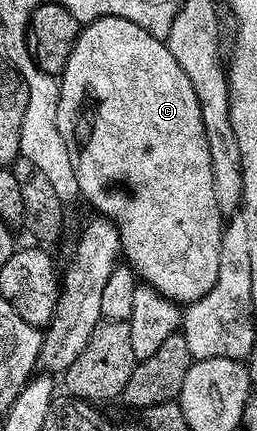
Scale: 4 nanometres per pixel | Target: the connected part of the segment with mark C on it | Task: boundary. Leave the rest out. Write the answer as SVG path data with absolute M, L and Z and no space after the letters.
M101 17L98 21L88 22L82 28L80 35L75 39L75 47L71 47L71 55L67 55L67 63L59 80L59 135L63 135L63 143L67 143L67 151L71 155L71 167L75 171L78 194L82 198L85 196L97 208L94 210L98 214L108 217L116 224L124 260L144 284L150 285L167 299L178 303L197 301L207 291L211 291L211 287L219 279L219 243L223 228L223 210L219 203L215 203L211 151L207 147L203 115L199 111L199 99L195 99L195 87L191 87L191 79L187 79L183 67L175 63L175 55L171 55L168 44L162 38L143 31L143 27L139 27L139 23L131 23L131 19Z

